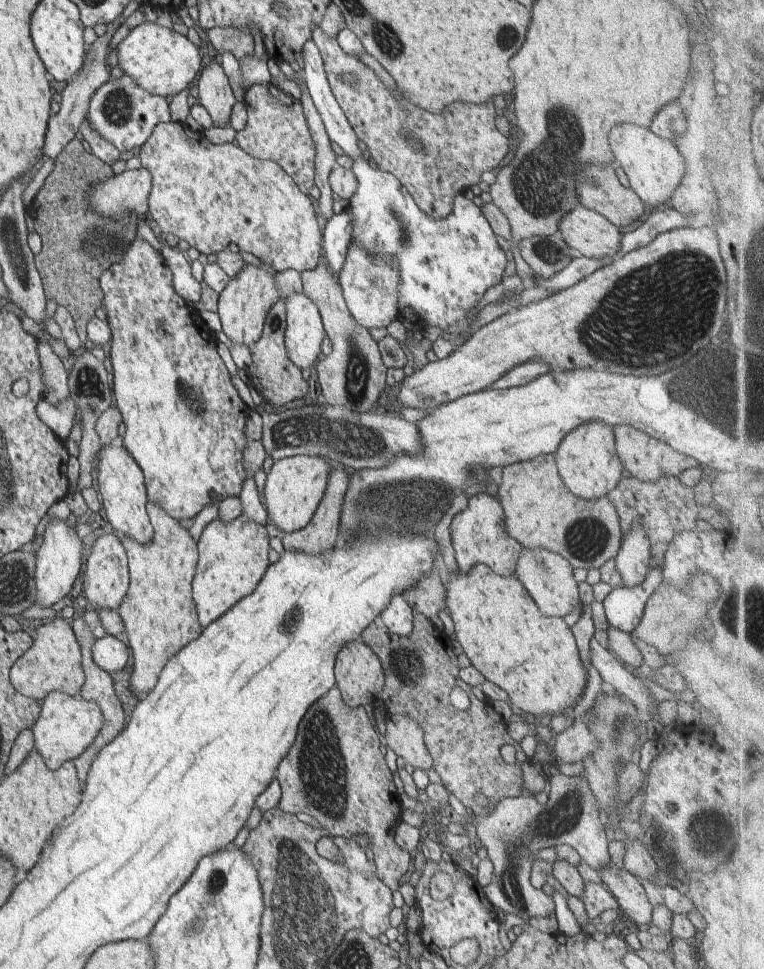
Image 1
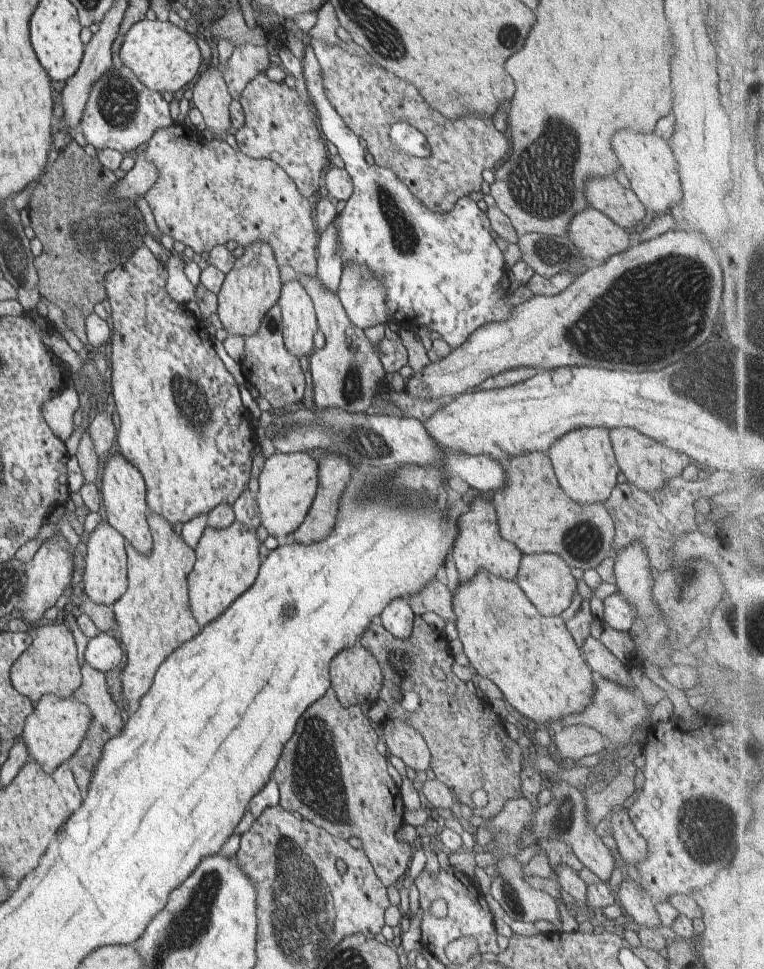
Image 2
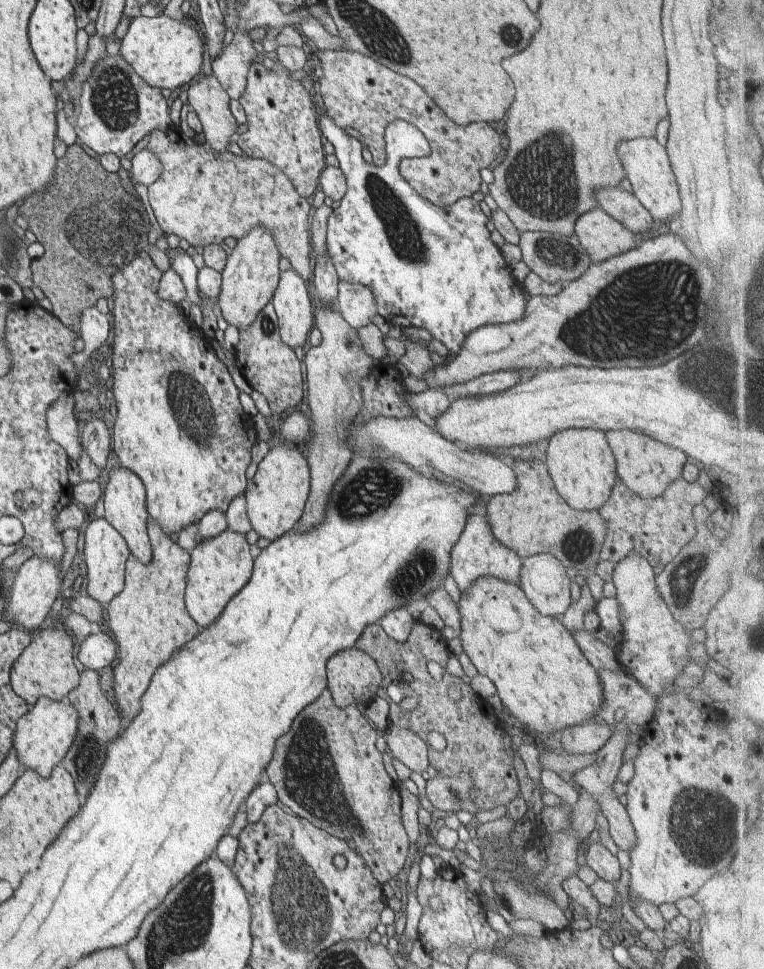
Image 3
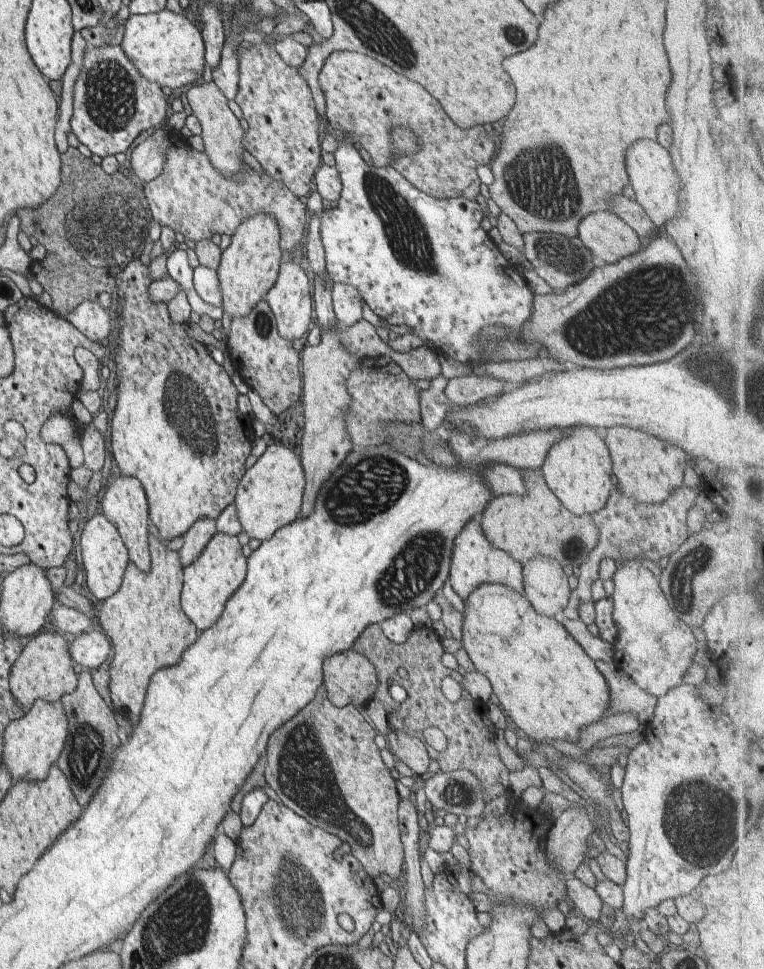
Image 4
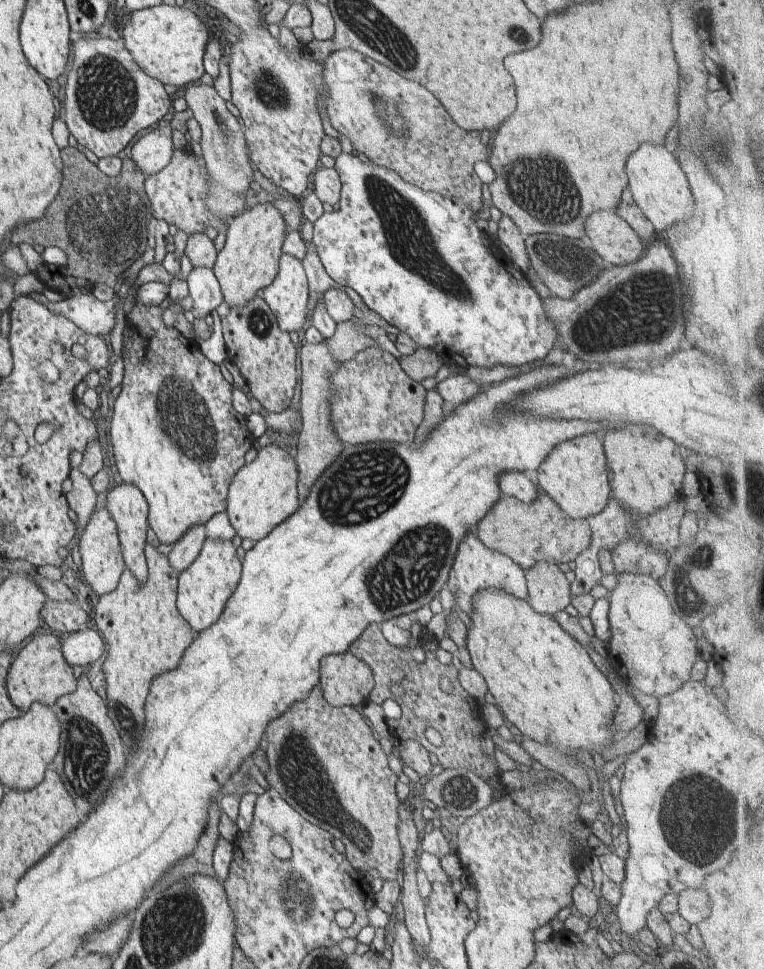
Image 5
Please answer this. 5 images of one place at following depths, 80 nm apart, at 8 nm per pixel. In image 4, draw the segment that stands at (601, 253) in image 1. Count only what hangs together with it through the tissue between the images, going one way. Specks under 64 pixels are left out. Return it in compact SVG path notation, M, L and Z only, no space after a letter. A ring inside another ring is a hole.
M610 210L594 211L577 226L584 246L601 264L612 264L638 252L643 241L635 230Z

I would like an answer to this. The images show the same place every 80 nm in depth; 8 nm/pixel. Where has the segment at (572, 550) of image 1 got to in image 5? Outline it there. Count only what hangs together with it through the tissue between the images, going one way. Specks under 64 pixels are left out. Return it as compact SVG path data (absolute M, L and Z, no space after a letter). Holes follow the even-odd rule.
M536 483L537 497L529 503L511 496L500 497L476 526L478 538L493 551L509 556L525 571L542 561L574 562L590 546L591 531L585 518L570 518Z

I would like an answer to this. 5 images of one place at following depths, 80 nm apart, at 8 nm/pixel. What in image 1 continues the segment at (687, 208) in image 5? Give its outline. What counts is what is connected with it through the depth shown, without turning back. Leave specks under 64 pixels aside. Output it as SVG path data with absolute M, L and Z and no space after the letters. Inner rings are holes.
M636 124L614 126L610 132L610 148L612 148L615 162L618 162L626 173L630 188L642 199L648 210L663 205L678 188L685 174L684 158L674 148L674 144L652 134L648 128L642 128Z

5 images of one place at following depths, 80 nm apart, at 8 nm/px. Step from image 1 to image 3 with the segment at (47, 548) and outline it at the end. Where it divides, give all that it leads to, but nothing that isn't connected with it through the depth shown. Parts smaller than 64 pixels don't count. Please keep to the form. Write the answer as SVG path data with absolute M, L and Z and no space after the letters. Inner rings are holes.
M35 554L18 569L15 583L11 589L11 601L6 608L12 616L11 623L15 624L15 628L21 625L33 634L44 622L54 600L58 598L58 592L62 589L63 578L59 575L60 566L61 560L46 559L45 556Z

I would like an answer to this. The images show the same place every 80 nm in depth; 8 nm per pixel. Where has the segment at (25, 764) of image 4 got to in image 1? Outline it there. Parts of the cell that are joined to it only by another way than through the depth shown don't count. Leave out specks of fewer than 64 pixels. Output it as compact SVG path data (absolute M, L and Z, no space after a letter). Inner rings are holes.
M52 691L41 702L40 716L31 726L35 738L35 748L43 756L48 768L56 770L63 762L78 758L95 741L103 727L103 714L98 703L82 696L70 696L60 691Z

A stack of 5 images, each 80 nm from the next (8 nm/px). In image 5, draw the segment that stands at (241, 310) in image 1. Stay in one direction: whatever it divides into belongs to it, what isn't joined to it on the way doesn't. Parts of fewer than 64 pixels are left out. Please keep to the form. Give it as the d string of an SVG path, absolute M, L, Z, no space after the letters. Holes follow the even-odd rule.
M270 203L252 206L229 222L226 244L217 254L213 271L218 279L223 300L232 307L242 307L260 294L279 271L286 225L280 211Z

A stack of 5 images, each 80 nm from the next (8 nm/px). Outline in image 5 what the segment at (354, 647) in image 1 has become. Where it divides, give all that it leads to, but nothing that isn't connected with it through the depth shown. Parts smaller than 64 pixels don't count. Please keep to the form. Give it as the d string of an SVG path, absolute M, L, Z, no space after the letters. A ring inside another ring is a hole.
M349 650L339 655L323 656L319 671L323 697L333 707L364 705L374 688L368 662Z

